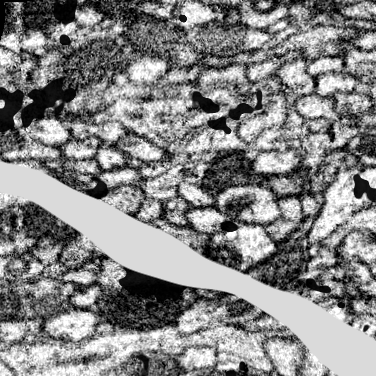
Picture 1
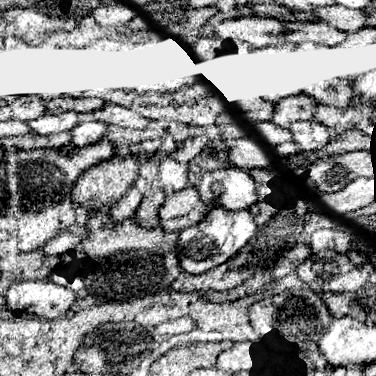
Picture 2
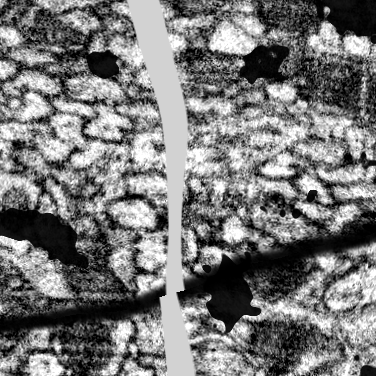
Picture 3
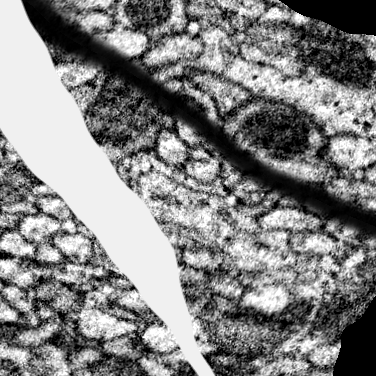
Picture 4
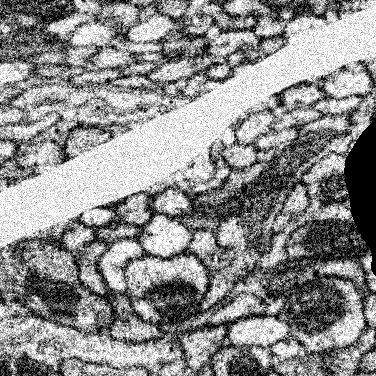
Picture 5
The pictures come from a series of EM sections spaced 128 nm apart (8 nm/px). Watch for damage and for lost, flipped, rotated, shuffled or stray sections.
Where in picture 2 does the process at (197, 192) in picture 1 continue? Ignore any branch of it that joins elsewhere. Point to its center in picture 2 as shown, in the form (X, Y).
(174, 178)

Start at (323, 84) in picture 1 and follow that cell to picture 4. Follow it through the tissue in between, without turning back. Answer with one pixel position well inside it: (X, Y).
(36, 228)

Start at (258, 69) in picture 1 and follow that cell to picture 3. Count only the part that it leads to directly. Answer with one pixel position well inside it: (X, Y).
(135, 111)

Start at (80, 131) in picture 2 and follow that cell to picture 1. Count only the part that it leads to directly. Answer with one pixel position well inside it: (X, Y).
(110, 158)

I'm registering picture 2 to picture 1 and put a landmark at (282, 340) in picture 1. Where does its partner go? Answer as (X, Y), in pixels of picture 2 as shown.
(280, 302)

